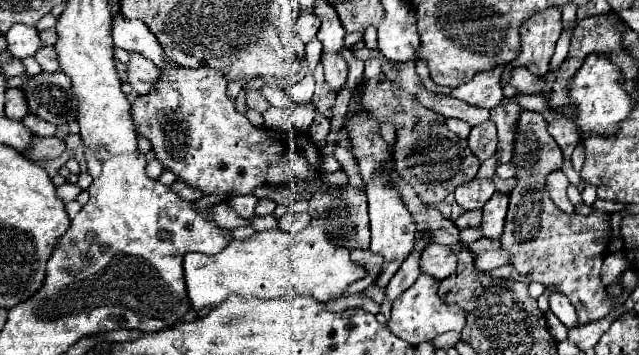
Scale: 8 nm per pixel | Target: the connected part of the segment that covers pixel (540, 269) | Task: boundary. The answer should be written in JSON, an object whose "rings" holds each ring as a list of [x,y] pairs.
{"rings":[[[522,110],[516,122],[514,156],[516,186],[510,192],[510,206],[506,216],[504,234],[500,244],[510,252],[512,266],[518,274],[540,282],[544,286],[556,286],[566,294],[576,308],[578,322],[588,324],[606,318],[620,308],[620,302],[612,302],[606,296],[606,288],[600,282],[600,268],[604,252],[608,248],[608,214],[594,210],[588,216],[564,214],[552,202],[546,186],[548,174],[562,168],[562,152],[556,140],[548,132],[548,122],[540,112]]]}

